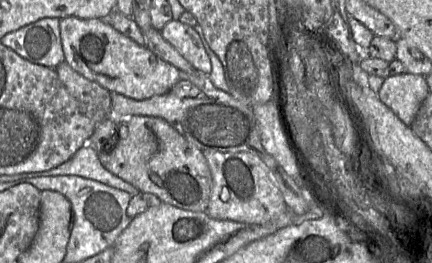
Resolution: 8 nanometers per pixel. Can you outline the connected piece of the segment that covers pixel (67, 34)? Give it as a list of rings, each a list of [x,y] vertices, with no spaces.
[[[75,16],[62,18],[60,35],[65,62],[111,93],[144,100],[168,92],[180,80],[179,69],[161,59],[146,45],[140,45],[117,31],[105,19],[82,19]]]

